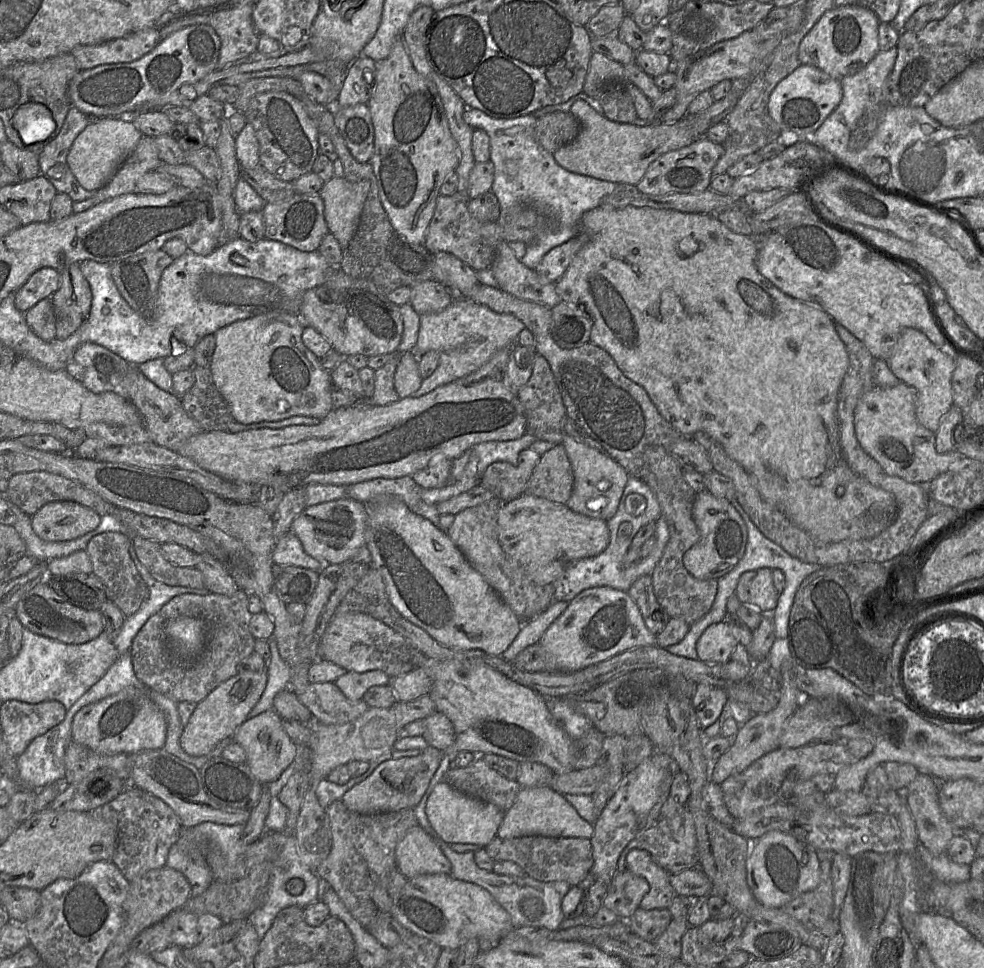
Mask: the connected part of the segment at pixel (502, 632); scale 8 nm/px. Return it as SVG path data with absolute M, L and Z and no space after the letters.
M384 494L373 497L364 503L367 512L366 545L371 553L371 565L382 575L386 593L391 604L407 620L425 630L437 642L453 650L481 650L492 656L501 656L520 632L523 621L502 601L498 594L467 561L460 549L452 542L443 529L414 513L401 499Z

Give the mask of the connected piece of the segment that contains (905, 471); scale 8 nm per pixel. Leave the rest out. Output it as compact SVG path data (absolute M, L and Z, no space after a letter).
M904 382L893 387L875 386L859 399L854 410L854 426L862 448L892 476L920 484L931 482L940 474L949 471L952 463L965 458L958 450L940 453L936 450L936 433L920 424L916 417L916 390Z

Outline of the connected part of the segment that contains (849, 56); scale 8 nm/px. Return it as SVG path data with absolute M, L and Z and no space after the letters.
M833 6L826 11L802 39L798 58L801 64L814 66L831 77L841 79L862 69L879 51L876 14L862 6Z

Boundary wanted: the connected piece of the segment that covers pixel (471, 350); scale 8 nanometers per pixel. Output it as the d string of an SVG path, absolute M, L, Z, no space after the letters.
M465 297L453 298L444 310L430 314L418 314L410 303L400 305L403 320L403 334L397 348L398 353L413 352L418 358L428 351L439 354L435 371L422 379L421 386L413 394L421 397L439 386L462 378L484 365L497 351L513 345L518 334L526 328L516 316L497 313L489 307Z

